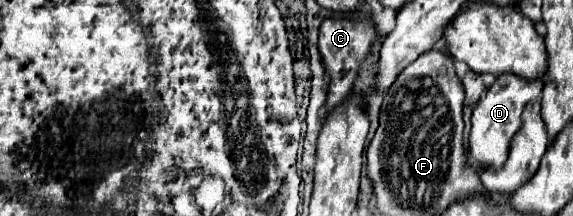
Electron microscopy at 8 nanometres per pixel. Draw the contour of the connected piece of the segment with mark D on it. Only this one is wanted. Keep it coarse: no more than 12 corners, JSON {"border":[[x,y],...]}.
{"border":[[500,76],[476,104],[470,160],[500,168],[542,84]]}

